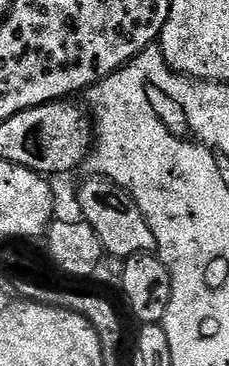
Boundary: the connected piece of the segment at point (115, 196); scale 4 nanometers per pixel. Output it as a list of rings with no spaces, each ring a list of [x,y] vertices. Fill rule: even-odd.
[[[92,176],[89,179],[80,186],[79,217],[88,222],[94,232],[98,232],[105,255],[112,257],[113,254],[117,260],[123,260],[139,254],[156,254],[154,232],[150,232],[150,224],[146,224],[146,216],[142,216],[132,196],[107,178]]]

